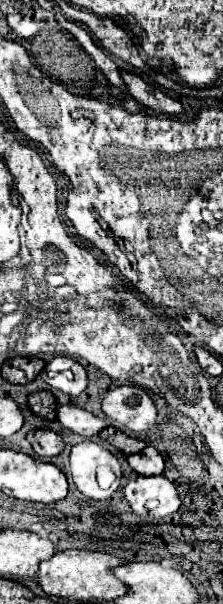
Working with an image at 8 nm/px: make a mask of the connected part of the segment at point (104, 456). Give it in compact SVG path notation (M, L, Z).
M83 441L71 449L71 477L75 487L89 499L109 499L121 483L121 467L113 453L93 441Z

